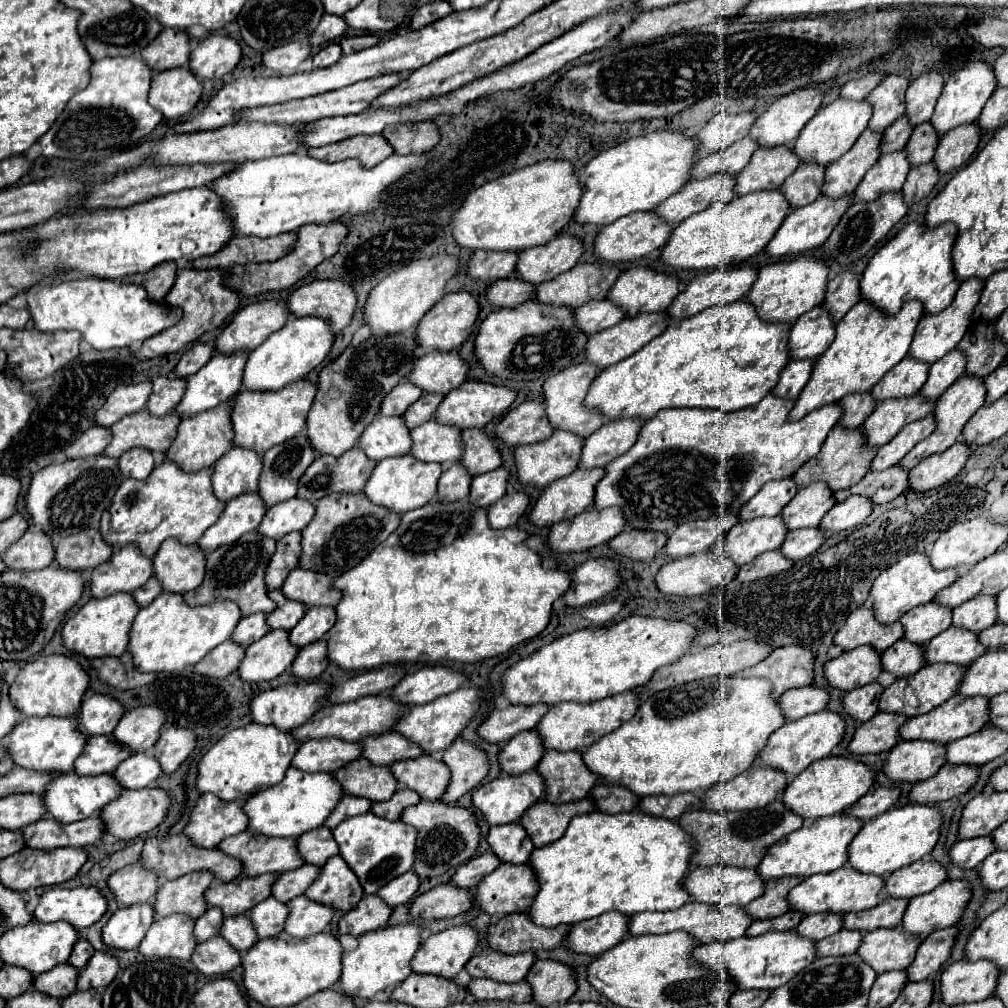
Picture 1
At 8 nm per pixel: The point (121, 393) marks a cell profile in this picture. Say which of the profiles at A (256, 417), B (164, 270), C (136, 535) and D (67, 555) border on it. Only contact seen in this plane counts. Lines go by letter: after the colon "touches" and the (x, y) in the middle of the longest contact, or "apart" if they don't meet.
A: apart
B: apart
C: apart
D: apart

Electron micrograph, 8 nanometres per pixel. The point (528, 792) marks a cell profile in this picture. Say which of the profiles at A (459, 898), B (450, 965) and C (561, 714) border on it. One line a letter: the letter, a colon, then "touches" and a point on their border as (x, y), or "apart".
A: apart
B: apart
C: apart

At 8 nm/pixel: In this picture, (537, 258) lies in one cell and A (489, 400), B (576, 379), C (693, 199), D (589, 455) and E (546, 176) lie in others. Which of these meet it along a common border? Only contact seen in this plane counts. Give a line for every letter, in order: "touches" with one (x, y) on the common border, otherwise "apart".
A: apart
B: apart
C: apart
D: apart
E: touches (542, 243)

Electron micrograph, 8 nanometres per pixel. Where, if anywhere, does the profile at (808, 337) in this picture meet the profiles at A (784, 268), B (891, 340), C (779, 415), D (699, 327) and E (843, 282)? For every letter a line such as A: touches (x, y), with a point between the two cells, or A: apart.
A: touches (806, 312)
B: touches (829, 344)
C: apart
D: touches (788, 342)
E: touches (829, 312)

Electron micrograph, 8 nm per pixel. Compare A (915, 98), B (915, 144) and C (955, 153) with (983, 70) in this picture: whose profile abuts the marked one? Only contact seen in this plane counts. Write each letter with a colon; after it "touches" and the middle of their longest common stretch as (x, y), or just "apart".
A: touches (938, 98)
B: touches (934, 127)
C: touches (958, 125)

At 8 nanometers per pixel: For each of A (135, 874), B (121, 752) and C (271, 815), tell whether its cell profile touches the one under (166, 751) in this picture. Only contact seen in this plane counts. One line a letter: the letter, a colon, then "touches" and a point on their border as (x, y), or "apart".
A: apart
B: apart
C: apart

